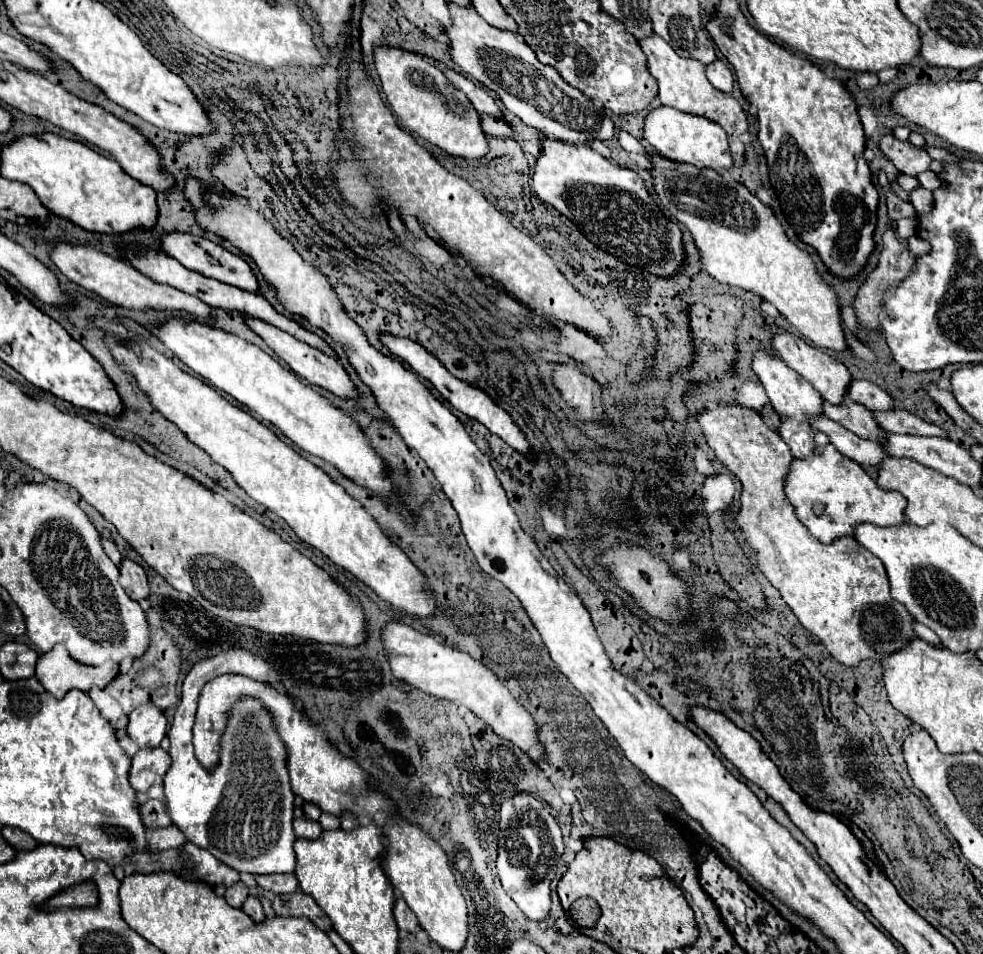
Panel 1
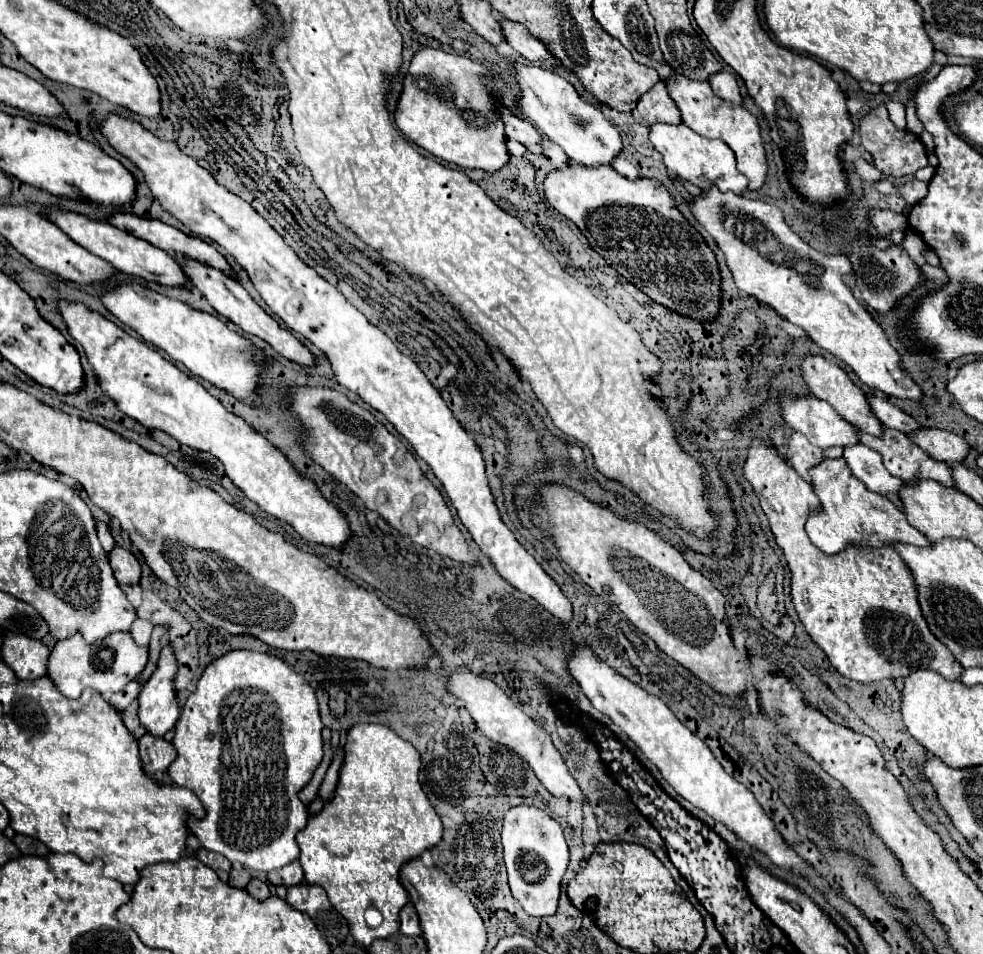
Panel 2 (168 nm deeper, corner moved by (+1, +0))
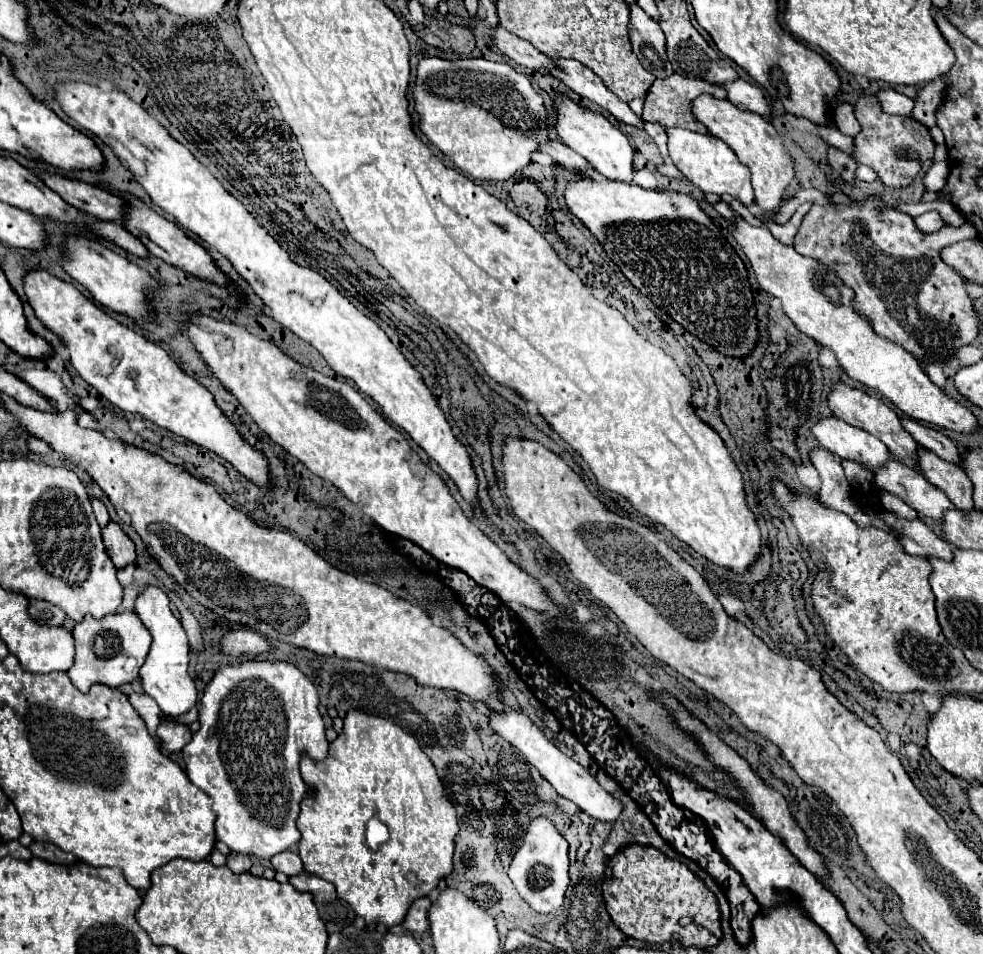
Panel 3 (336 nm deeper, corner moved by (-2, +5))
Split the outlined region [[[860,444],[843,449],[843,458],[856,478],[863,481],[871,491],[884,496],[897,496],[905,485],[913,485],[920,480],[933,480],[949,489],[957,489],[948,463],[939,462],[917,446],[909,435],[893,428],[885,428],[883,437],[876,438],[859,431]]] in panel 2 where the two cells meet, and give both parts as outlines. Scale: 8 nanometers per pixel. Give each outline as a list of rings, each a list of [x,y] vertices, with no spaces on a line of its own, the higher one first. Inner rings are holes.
[[[885,428],[883,437],[876,438],[859,431],[860,443],[864,444],[867,448],[875,450],[882,457],[885,468],[893,474],[905,480],[907,485],[913,485],[920,482],[920,480],[933,480],[939,482],[939,485],[946,486],[949,489],[957,489],[956,482],[953,477],[952,471],[948,463],[939,462],[929,456],[927,452],[922,450],[921,446],[917,446],[909,435],[899,432],[893,428]]]
[[[862,443],[844,448],[843,458],[856,478],[863,481],[871,491],[899,497],[899,491],[906,485],[905,480],[888,472],[878,452]]]

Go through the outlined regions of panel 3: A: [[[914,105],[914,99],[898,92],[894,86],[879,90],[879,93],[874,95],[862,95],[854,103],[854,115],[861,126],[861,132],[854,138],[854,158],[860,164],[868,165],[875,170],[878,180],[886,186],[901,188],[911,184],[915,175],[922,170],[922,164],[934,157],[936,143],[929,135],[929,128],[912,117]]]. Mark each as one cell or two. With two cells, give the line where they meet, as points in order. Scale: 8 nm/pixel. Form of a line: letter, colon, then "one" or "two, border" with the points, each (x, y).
A: two, border (876, 94), (879, 105), (888, 114), (911, 116)

